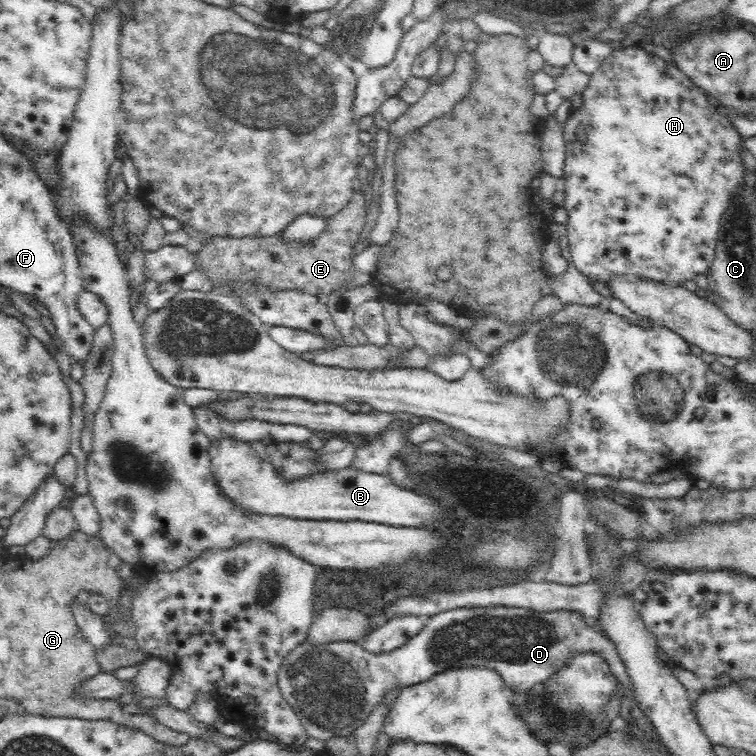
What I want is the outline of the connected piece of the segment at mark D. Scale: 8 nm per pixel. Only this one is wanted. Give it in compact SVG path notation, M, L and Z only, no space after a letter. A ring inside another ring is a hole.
M498 603L490 606L461 606L437 612L425 619L423 627L404 646L388 654L368 654L354 641L319 643L308 636L282 659L277 672L277 685L287 703L305 724L308 735L314 739L328 741L332 737L353 737L355 730L379 701L384 689L396 681L404 683L407 687L430 682L446 672L479 668L495 672L503 678L507 686L514 689L532 689L534 686L547 686L558 672L572 666L578 656L586 654L602 658L613 676L630 687L613 644L578 614L568 610L537 611Z

